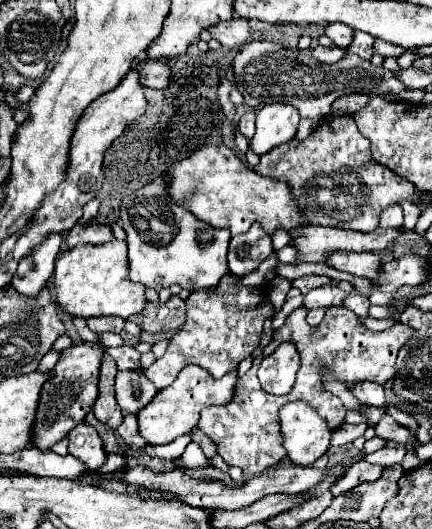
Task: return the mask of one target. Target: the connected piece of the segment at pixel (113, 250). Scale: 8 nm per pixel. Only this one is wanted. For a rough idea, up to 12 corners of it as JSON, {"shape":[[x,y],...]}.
{"shape":[[123,239],[57,257],[55,295],[73,317],[128,319],[145,287]]}

